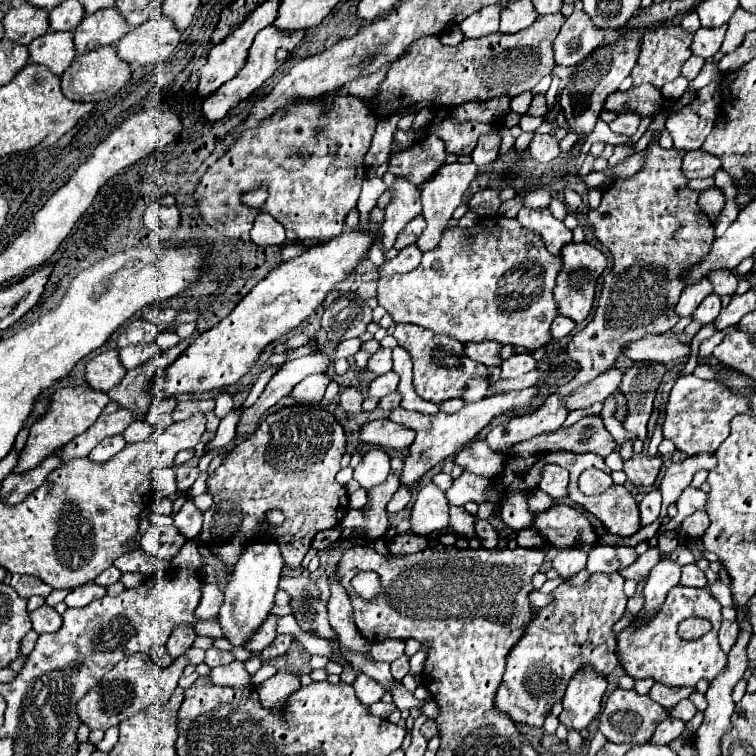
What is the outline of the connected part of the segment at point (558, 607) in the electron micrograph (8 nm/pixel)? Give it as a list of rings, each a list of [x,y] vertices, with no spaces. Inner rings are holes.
[[[594,573],[584,585],[562,583],[554,591],[556,601],[544,609],[538,609],[534,621],[526,627],[524,637],[510,651],[508,667],[506,667],[504,679],[502,679],[498,695],[496,695],[496,707],[506,711],[516,723],[526,723],[530,727],[542,727],[554,701],[564,695],[570,677],[580,667],[592,665],[598,673],[610,675],[612,669],[618,665],[618,657],[614,653],[616,651],[614,623],[618,623],[620,617],[624,615],[626,601],[628,601],[622,587],[624,587],[624,579],[618,573],[610,573],[610,575]]]

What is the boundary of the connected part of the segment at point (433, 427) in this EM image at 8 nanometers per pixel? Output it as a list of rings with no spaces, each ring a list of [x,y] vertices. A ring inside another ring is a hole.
[[[528,387],[522,391],[510,391],[510,393],[498,393],[494,397],[482,399],[478,403],[466,403],[460,411],[456,413],[436,413],[436,415],[426,415],[426,413],[418,413],[418,411],[408,411],[404,407],[396,407],[390,413],[390,419],[394,423],[400,423],[404,427],[410,427],[416,431],[416,439],[414,443],[408,447],[408,455],[402,467],[402,475],[400,475],[400,483],[406,487],[416,487],[422,477],[440,461],[444,461],[446,457],[454,455],[458,449],[462,449],[466,443],[470,443],[496,415],[504,413],[504,411],[514,411],[514,409],[528,409],[532,405],[532,401],[536,399],[538,389],[536,387]]]

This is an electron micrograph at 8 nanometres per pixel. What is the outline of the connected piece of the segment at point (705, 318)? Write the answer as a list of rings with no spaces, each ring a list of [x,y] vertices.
[[[712,293],[712,295],[708,295],[708,297],[698,305],[698,309],[694,311],[694,319],[700,321],[702,325],[708,325],[708,323],[712,323],[712,321],[718,317],[720,309],[722,309],[720,297],[716,297],[716,293]]]

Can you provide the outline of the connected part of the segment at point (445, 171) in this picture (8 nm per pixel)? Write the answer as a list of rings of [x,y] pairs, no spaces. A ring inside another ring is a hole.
[[[452,163],[452,165],[442,165],[436,175],[432,179],[428,179],[424,185],[422,185],[422,217],[426,219],[426,229],[422,231],[422,235],[418,237],[416,245],[418,249],[422,251],[428,251],[428,249],[434,249],[436,243],[440,241],[442,233],[448,229],[448,221],[452,219],[452,213],[454,209],[462,203],[462,197],[464,197],[464,191],[468,189],[470,181],[476,179],[478,175],[478,167],[474,163]]]

